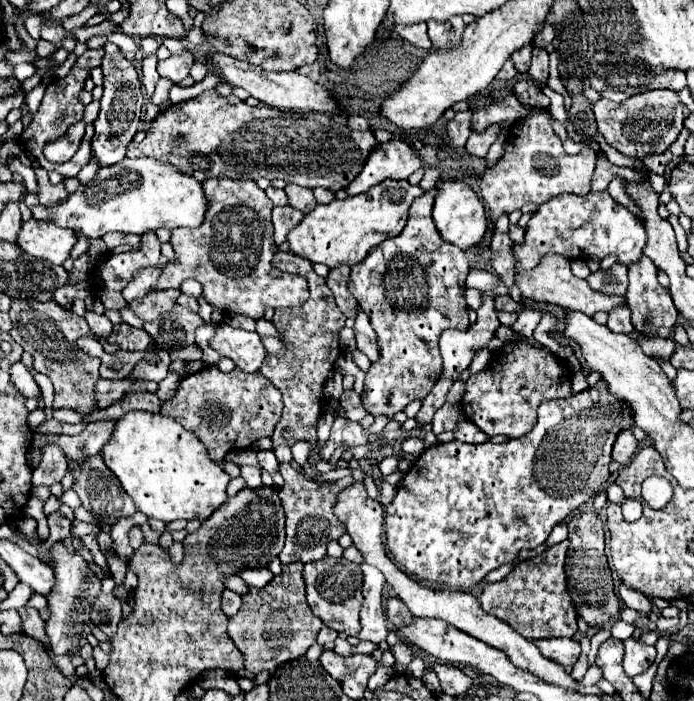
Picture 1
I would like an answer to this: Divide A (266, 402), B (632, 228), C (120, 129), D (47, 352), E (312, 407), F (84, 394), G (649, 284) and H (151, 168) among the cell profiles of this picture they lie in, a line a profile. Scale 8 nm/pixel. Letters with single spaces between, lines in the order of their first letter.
A
B
C
D F
E
G
H

